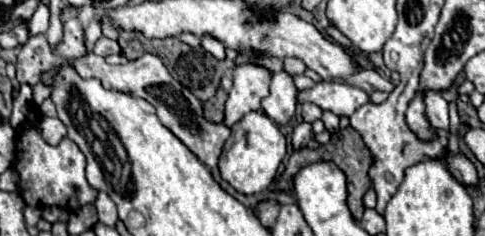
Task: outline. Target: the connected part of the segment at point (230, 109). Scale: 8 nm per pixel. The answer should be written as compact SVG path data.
M241 65L233 67L233 89L225 103L225 119L227 127L233 127L243 115L257 111L261 99L269 95L271 73L259 65Z

